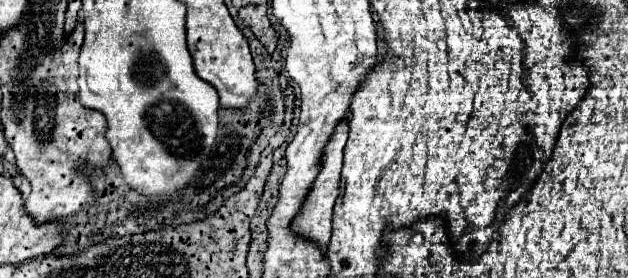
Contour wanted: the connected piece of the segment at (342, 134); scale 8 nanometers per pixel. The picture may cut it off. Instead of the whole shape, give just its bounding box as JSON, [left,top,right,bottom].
[292,122,348,250]

